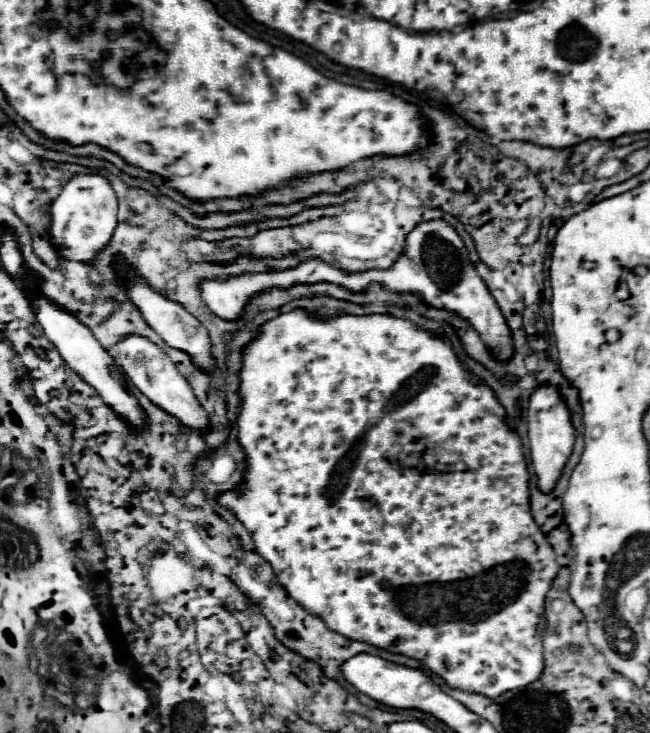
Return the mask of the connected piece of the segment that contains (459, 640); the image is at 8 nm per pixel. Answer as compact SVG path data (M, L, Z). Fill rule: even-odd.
M295 310L279 314L263 324L259 332L259 338L245 348L243 368L239 372L239 394L243 402L237 426L239 442L247 452L247 482L235 492L221 494L217 500L233 510L251 532L255 548L271 564L279 584L299 606L319 616L331 630L349 640L367 642L375 648L415 658L441 676L451 688L497 698L507 690L535 682L543 672L543 602L551 580L559 572L559 564L547 538L533 522L529 510L529 472L521 452L521 440L503 422L505 410L493 392L477 380L471 380L447 340L435 338L431 332L401 318L375 314L321 320L303 310ZM417 452L425 454L419 458ZM401 467L409 470L395 470Z

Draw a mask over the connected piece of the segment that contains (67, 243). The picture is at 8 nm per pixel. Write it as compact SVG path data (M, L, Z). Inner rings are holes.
M99 174L73 176L57 200L51 204L49 242L65 260L91 264L95 256L111 242L117 228L117 198L109 182Z

